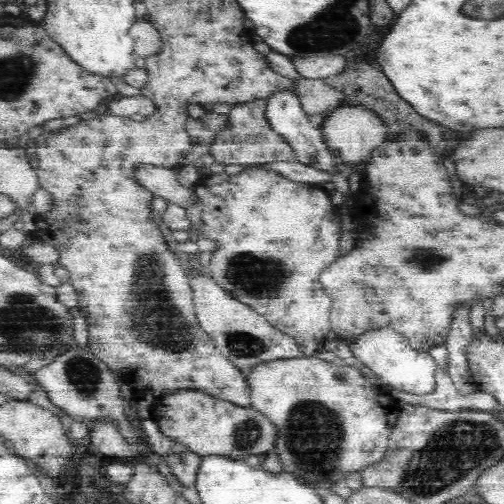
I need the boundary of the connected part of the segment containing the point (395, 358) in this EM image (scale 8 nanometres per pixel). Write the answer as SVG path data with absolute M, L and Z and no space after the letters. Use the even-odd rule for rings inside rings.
M392 327L365 329L350 347L354 357L364 367L370 368L381 385L391 385L416 394L430 393L436 389L437 366L433 358L428 353L416 351L406 335Z

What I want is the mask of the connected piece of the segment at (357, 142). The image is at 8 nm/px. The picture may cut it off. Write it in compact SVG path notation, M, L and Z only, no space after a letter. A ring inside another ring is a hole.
M344 101L336 107L332 114L320 126L325 142L340 149L341 162L356 165L365 159L390 136L388 126L382 117L371 108L361 104L350 104Z

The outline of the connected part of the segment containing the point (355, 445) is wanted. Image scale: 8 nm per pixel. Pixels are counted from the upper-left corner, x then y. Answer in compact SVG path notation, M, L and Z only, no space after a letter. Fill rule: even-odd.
M300 356L289 357L288 359L271 359L270 361L263 361L248 369L246 371L246 384L248 386L251 406L266 414L277 426L279 435L277 436L273 451L279 456L279 460L283 464L283 470L296 473L296 476L303 476L307 482L321 486L324 491L329 491L328 488L330 488L332 484L341 481L344 473L364 469L365 465L369 463L378 463L387 451L395 415L395 411L391 410L388 406L388 404L390 404L390 398L386 396L386 402L382 402L384 396L380 395L386 394L382 393L380 385L364 377L364 375L357 369L354 369L353 366L348 366L348 364L343 362L325 362L317 357Z

